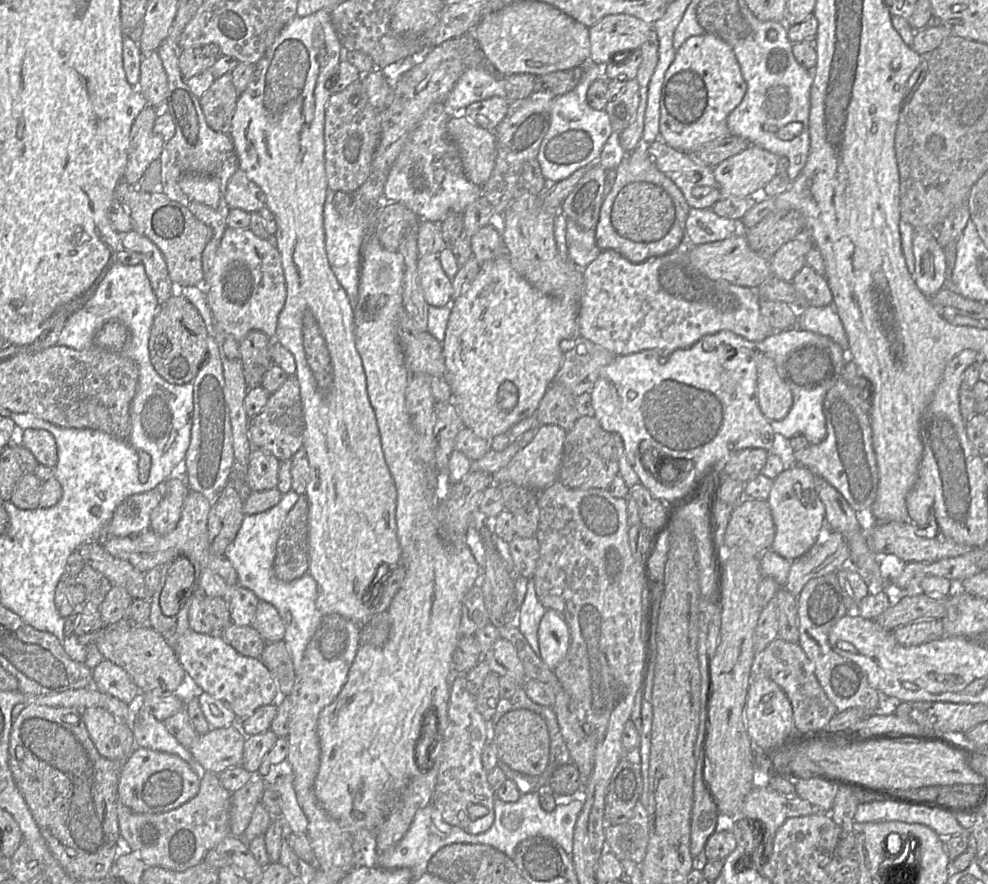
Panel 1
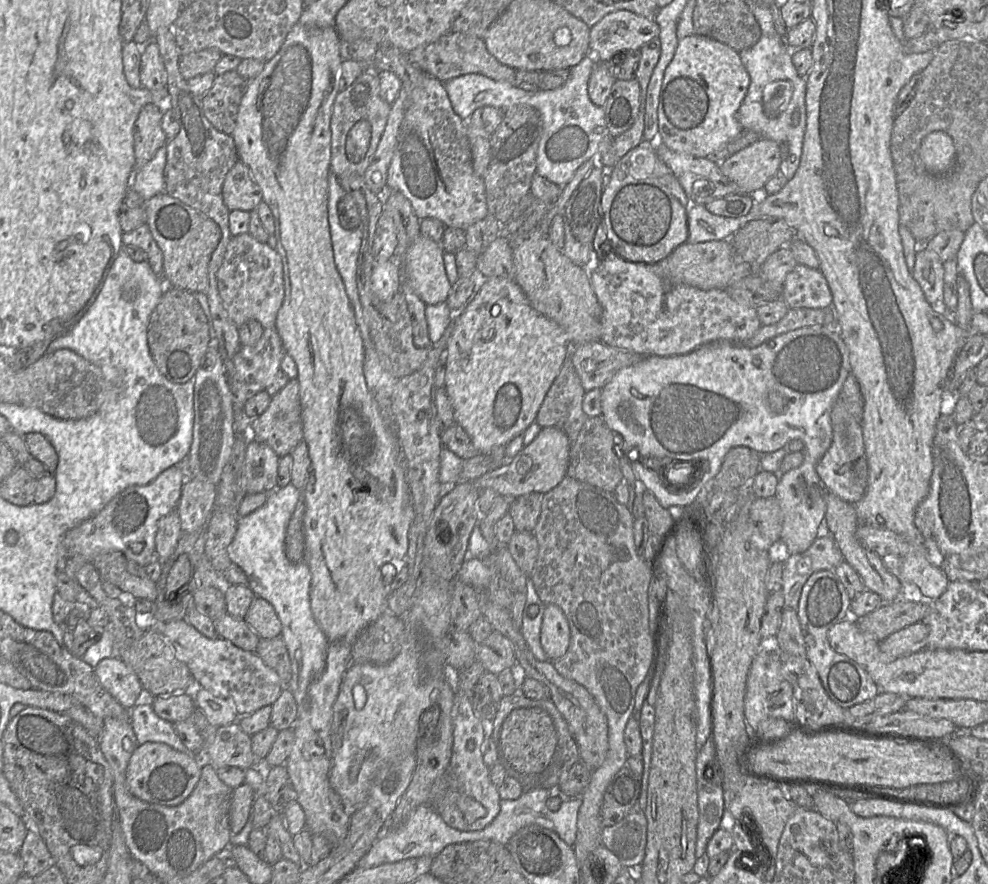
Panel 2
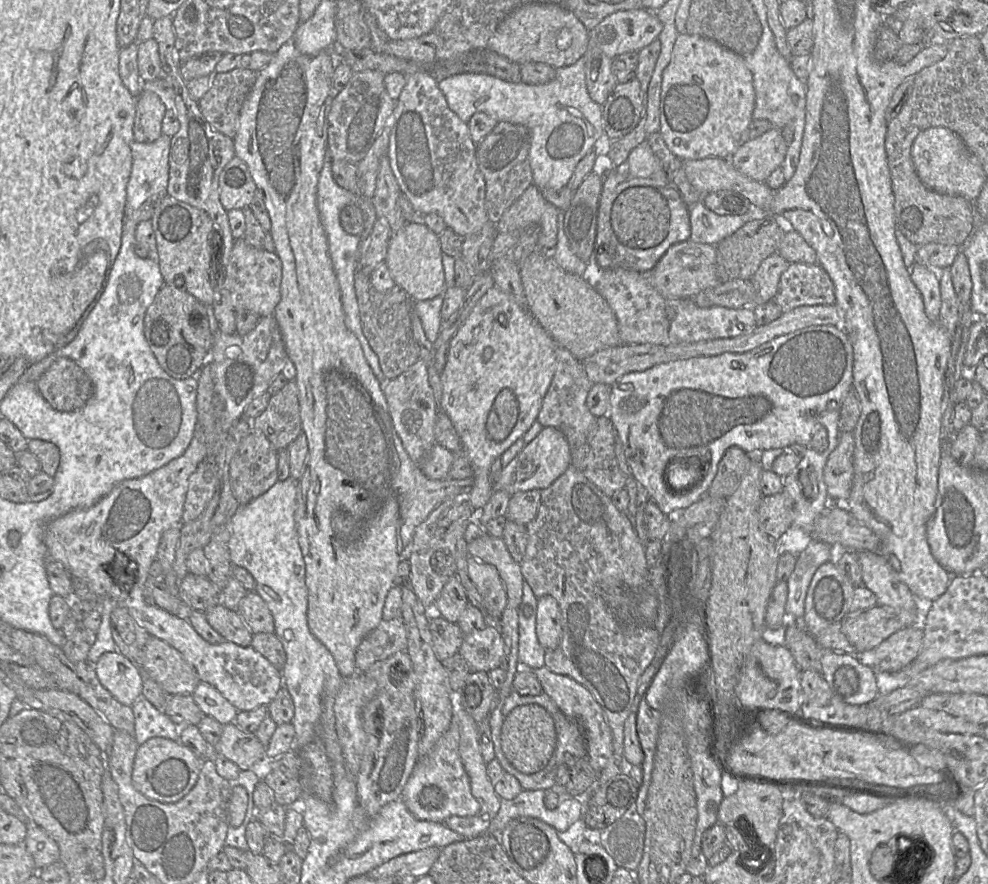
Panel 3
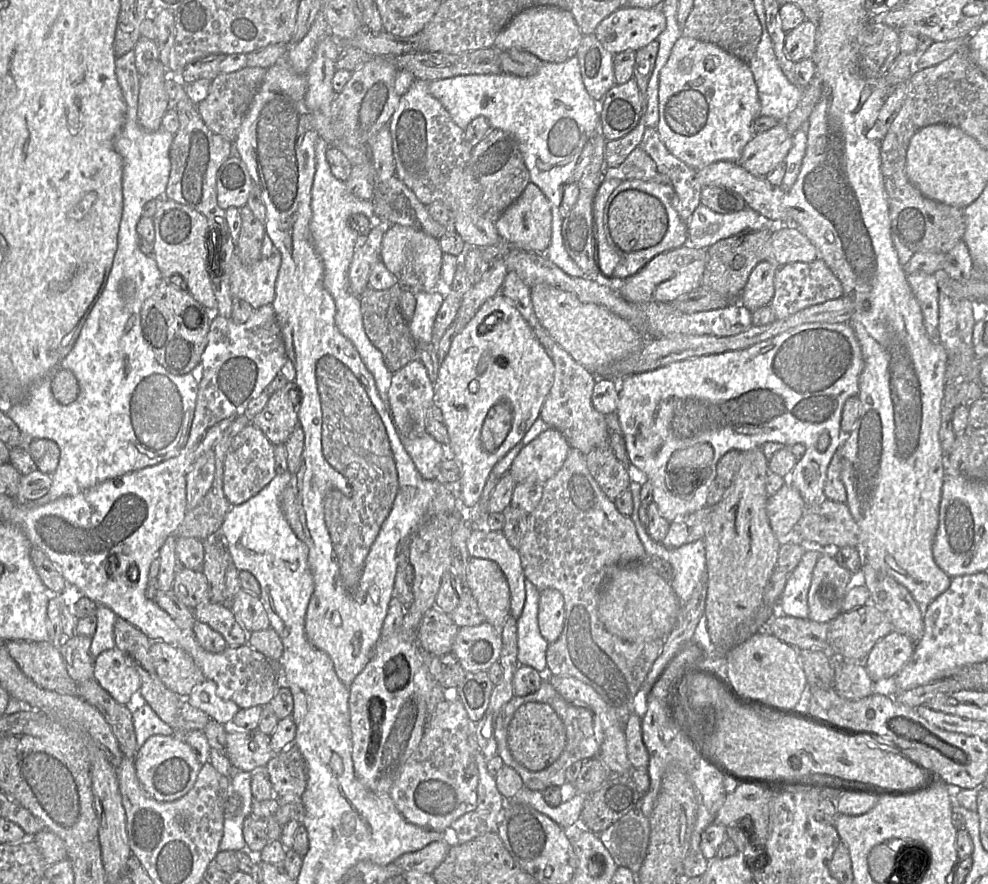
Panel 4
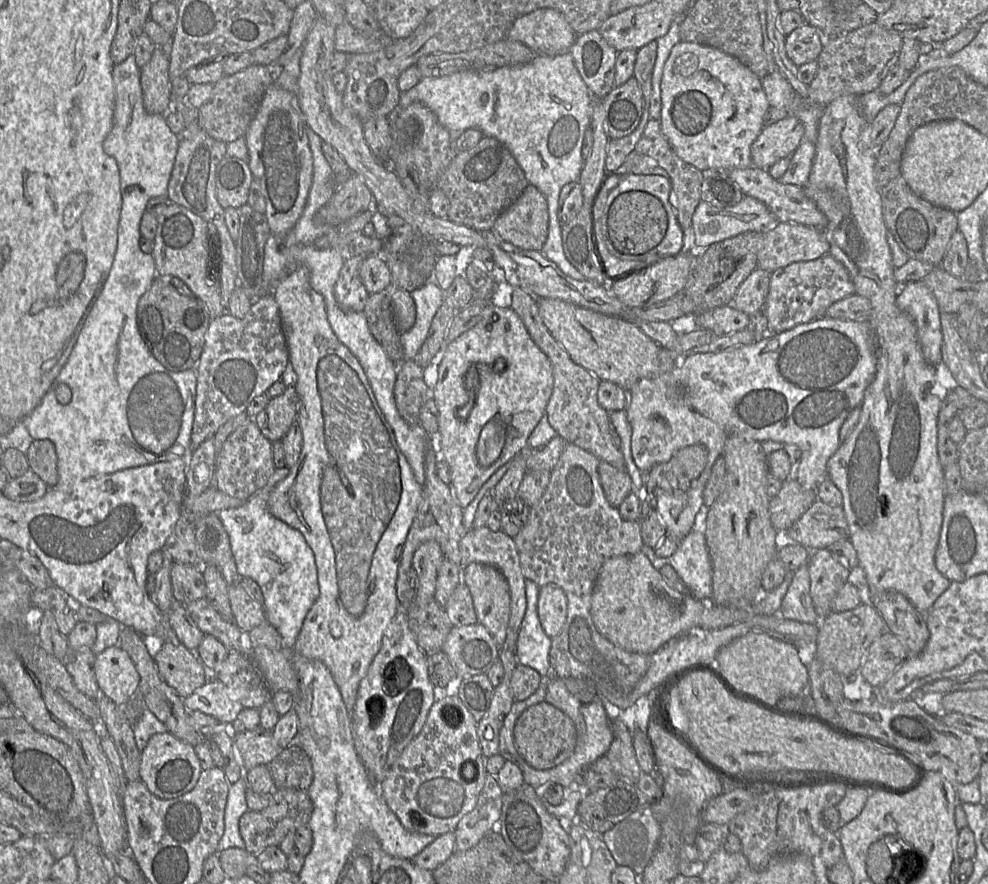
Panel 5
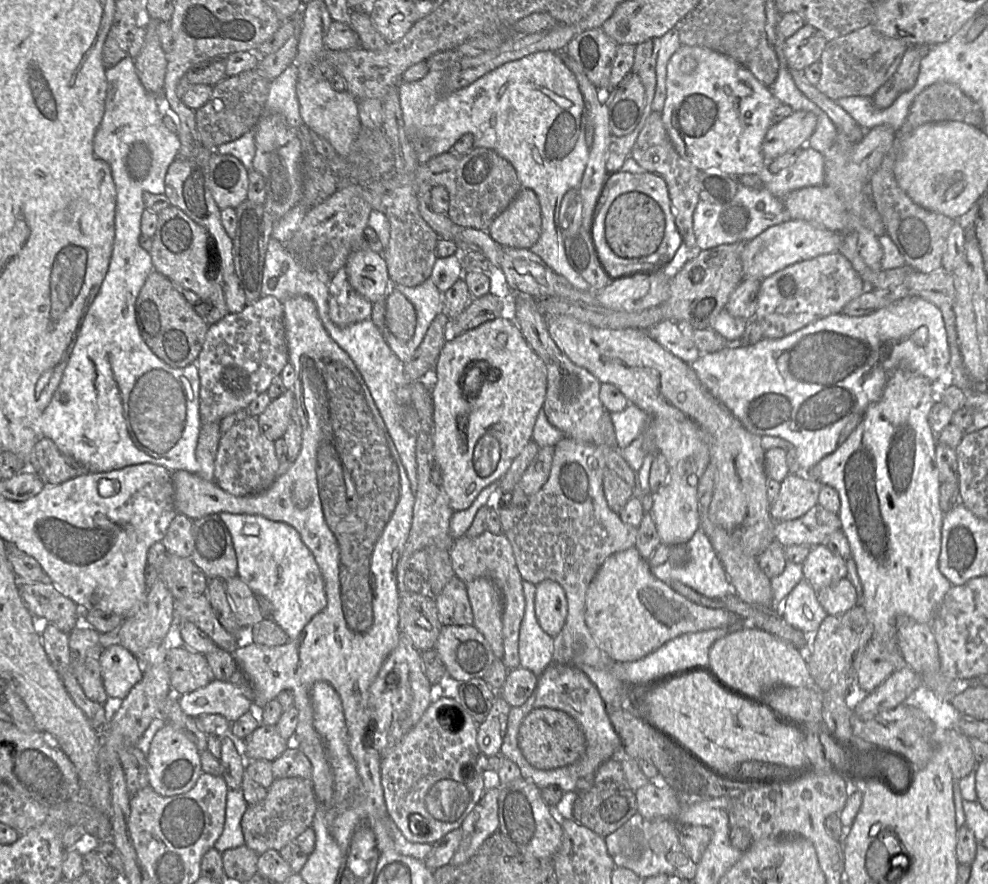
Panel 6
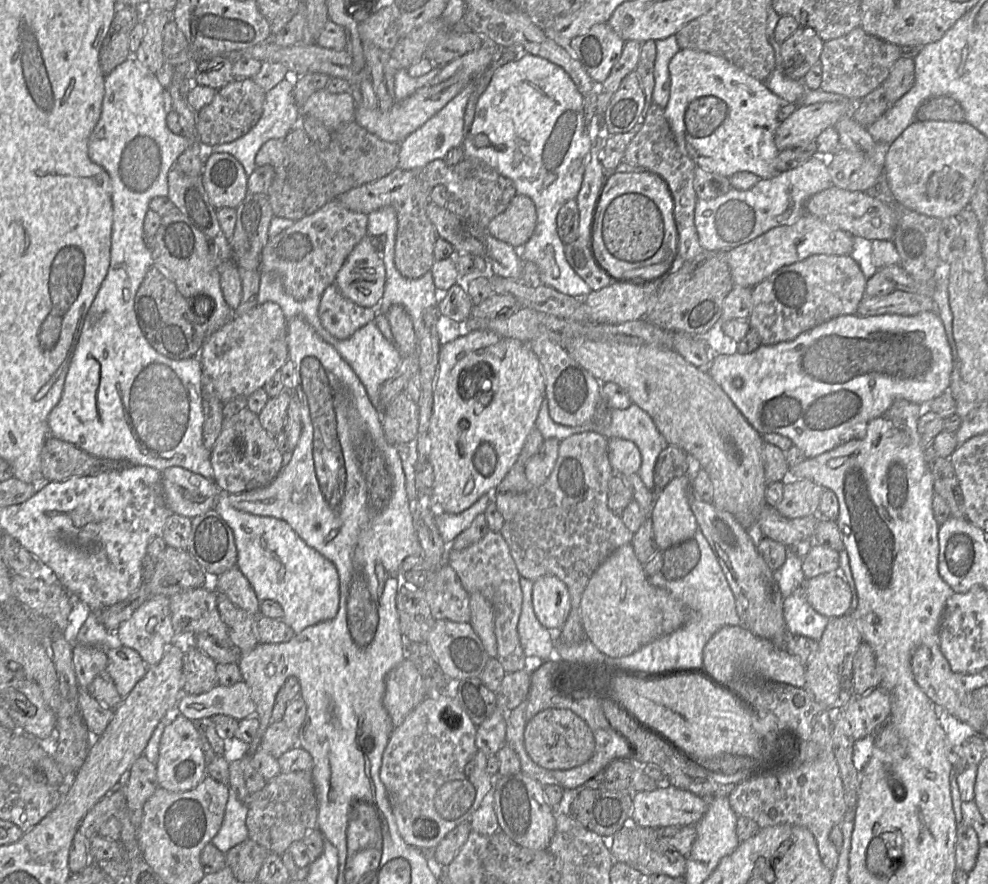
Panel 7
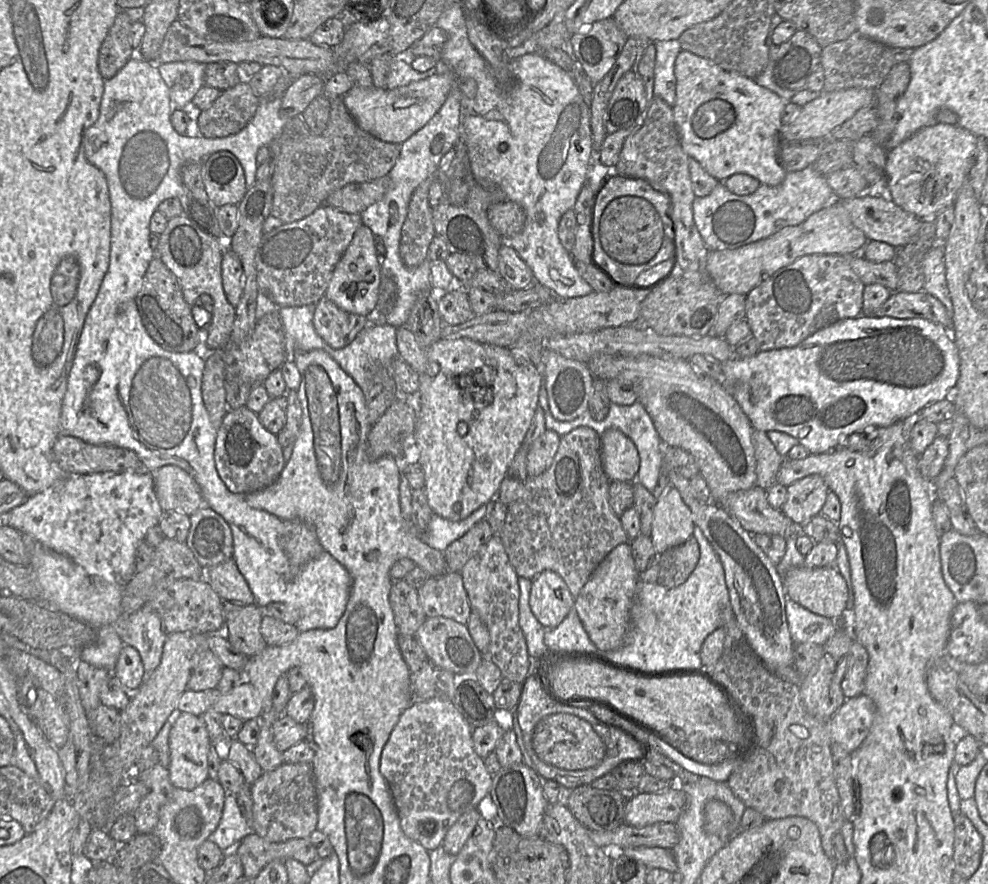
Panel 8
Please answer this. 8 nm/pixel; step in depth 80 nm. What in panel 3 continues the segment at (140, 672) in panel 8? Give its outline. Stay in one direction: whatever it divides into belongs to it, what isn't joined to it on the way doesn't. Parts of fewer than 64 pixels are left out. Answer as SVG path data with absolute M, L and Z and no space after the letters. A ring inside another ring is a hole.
M106 652L93 665L101 685L121 704L132 706L142 696L138 668L120 652Z

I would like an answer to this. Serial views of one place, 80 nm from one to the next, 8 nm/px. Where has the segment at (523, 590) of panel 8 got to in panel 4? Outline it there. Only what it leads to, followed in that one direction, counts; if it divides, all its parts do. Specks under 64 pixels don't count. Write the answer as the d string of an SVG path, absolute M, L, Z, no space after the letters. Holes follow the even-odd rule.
M527 579L524 584L525 604L521 616L517 619L517 659L520 665L530 666L544 676L550 672L546 663L549 643L541 635L538 626L540 591Z

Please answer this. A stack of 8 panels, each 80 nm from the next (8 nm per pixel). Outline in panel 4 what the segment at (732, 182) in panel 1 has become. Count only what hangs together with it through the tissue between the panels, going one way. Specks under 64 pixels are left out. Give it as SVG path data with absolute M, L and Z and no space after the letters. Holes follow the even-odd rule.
M779 122L771 129L754 135L744 147L738 163L751 174L758 177L765 177L786 159L792 147L793 135L789 134L785 123Z

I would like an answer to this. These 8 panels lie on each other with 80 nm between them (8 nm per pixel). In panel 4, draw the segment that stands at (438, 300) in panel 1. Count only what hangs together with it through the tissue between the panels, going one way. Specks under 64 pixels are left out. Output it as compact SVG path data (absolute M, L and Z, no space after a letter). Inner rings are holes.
M391 225L383 237L381 261L398 283L413 292L437 290L441 279L442 257L439 240L412 227Z

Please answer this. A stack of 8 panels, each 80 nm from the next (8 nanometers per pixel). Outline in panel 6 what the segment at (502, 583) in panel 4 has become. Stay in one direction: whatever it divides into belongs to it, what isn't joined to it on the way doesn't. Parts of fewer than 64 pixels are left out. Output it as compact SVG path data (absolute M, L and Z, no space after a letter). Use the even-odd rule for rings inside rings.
M476 578L466 583L466 588L473 612L473 625L488 641L495 657L502 659L504 654L502 634L503 599L500 590L486 578Z

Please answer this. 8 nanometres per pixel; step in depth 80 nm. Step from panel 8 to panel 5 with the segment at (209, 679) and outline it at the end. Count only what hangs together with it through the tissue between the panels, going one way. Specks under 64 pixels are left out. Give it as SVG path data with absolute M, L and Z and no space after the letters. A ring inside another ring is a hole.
M164 642L154 662L162 679L183 699L209 679L196 652L181 643Z

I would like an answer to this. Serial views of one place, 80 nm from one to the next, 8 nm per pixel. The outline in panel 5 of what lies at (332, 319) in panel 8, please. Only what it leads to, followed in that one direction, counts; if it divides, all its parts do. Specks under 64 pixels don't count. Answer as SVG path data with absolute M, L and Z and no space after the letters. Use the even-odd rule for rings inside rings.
M360 256L347 258L335 284L336 302L344 310L364 311L367 298L370 295L359 274L363 259Z

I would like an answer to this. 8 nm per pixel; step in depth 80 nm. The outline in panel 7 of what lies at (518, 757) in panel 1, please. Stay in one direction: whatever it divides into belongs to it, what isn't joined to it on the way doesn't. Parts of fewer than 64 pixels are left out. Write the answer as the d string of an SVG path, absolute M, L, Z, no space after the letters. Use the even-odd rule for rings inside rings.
M546 709L526 723L524 746L538 766L547 770L569 770L586 763L595 750L595 739L587 723L567 709Z

